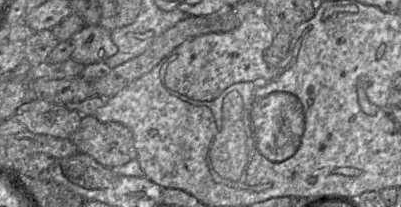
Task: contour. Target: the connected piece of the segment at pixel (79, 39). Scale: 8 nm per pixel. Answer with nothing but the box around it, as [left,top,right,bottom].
[70,25,118,65]

